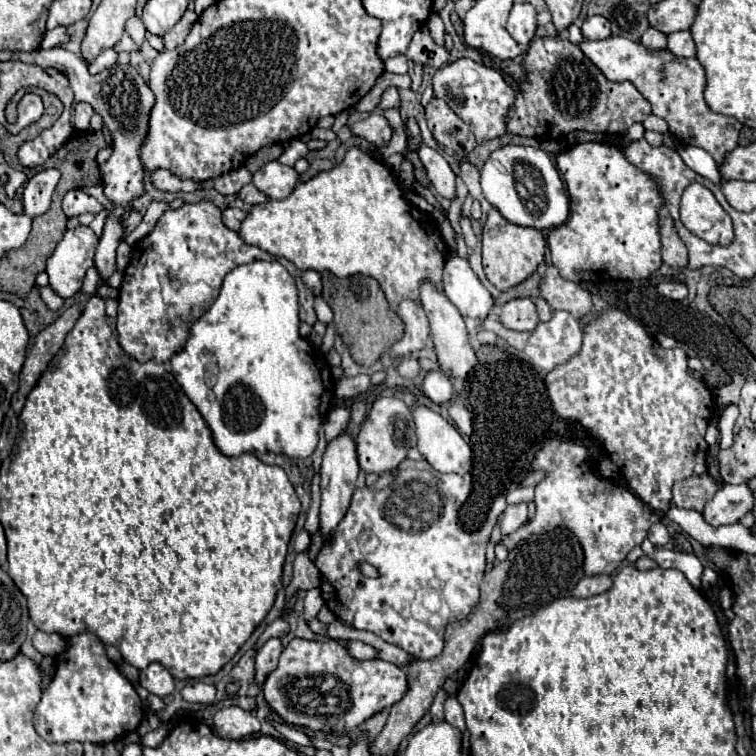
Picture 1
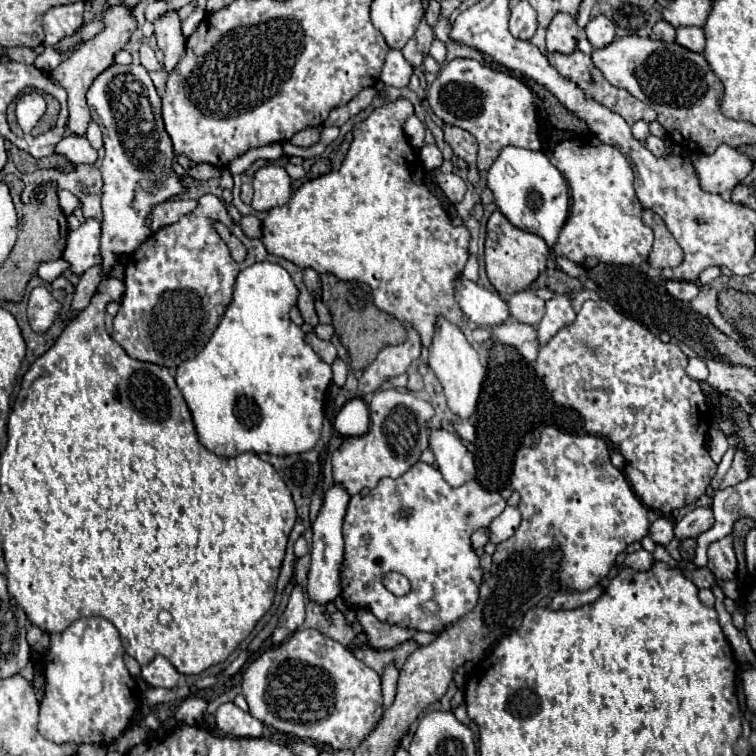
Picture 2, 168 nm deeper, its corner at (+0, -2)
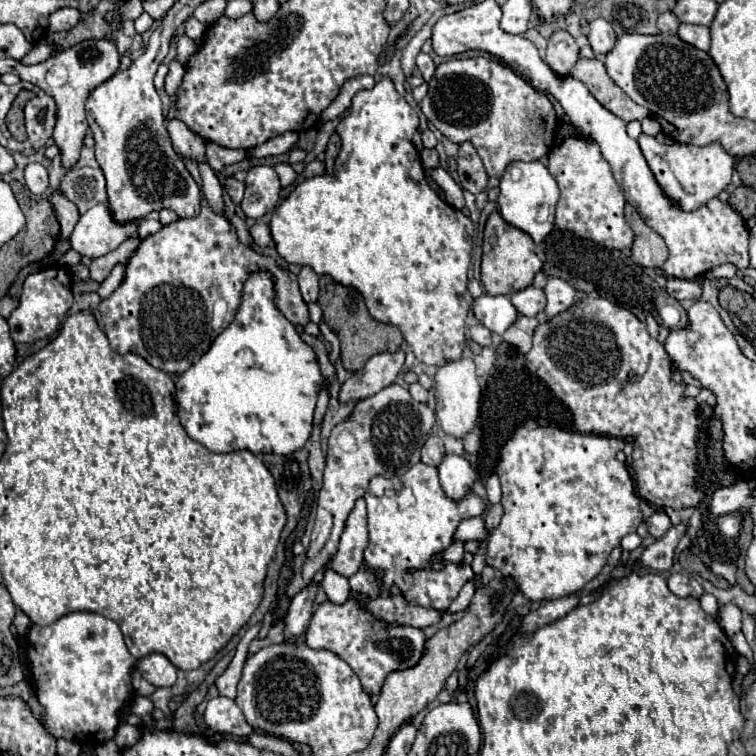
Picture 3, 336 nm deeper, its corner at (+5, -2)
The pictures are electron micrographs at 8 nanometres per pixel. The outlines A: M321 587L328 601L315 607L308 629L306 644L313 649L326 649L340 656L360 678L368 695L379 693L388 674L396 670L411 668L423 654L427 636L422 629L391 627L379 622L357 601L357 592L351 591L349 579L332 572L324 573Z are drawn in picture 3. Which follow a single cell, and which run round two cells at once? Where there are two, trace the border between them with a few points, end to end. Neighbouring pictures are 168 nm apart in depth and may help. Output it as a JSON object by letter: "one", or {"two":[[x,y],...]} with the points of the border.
{"A":{"two":[[351,591],[342,603],[328,601]]}}

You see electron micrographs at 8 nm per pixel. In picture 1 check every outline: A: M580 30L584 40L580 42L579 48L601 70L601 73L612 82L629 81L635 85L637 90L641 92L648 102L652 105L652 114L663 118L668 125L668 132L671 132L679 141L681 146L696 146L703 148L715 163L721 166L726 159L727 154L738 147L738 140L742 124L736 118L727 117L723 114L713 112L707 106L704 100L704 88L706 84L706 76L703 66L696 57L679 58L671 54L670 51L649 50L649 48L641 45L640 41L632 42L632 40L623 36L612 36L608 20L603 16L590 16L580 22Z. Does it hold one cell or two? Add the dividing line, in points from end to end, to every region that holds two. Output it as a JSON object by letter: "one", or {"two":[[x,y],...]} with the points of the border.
{"A":{"two":[[611,35],[602,39],[584,39]]}}

